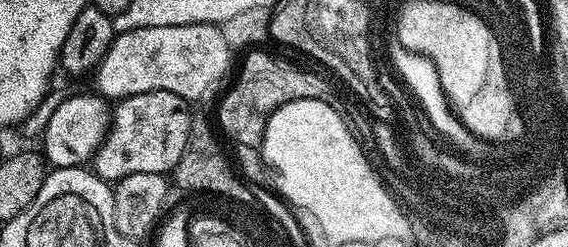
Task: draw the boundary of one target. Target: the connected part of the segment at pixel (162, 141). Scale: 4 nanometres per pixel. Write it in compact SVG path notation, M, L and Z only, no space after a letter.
M153 90L121 99L108 118L108 133L97 146L92 169L99 178L115 184L133 173L169 175L186 150L192 117L180 96Z

